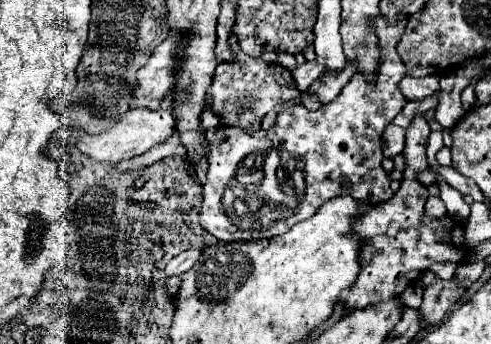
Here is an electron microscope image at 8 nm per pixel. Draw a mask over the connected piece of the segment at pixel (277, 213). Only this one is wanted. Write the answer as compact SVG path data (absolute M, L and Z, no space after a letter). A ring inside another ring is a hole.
M375 16L371 18L375 36L379 38L379 70L375 76L375 82L367 82L367 78L363 78L359 72L353 74L353 78L345 84L345 88L339 92L339 96L329 102L323 104L317 112L309 112L303 104L293 104L289 110L281 112L277 116L275 126L271 126L269 130L255 130L255 132L245 132L233 126L217 126L217 128L209 128L207 130L207 144L209 144L209 152L207 152L207 180L203 186L203 206L201 206L201 226L213 234L217 240L221 242L233 242L233 240L263 240L263 238L275 238L279 234L285 234L287 230L291 230L297 222L311 218L317 208L327 202L333 196L341 194L341 176L345 176L349 180L351 194L357 200L367 200L373 204L385 202L393 196L391 190L391 180L387 176L387 172L381 168L381 160L383 160L383 140L382 135L385 126L401 112L401 108L405 106L405 96L399 92L399 82L405 76L405 64L401 62L401 58L397 56L397 42L403 36L403 30L407 26L407 18L399 18L399 22L395 22L395 26L391 26L385 18ZM269 150L277 150L277 152L289 152L289 154L281 154L281 166L277 168L277 188L281 190L281 198L275 200L263 200L257 192L257 188L251 190L243 190L243 194L239 194L235 190L235 184L259 184L261 182L261 166L255 162L245 162L247 156L249 160L255 158L265 158L269 154Z

